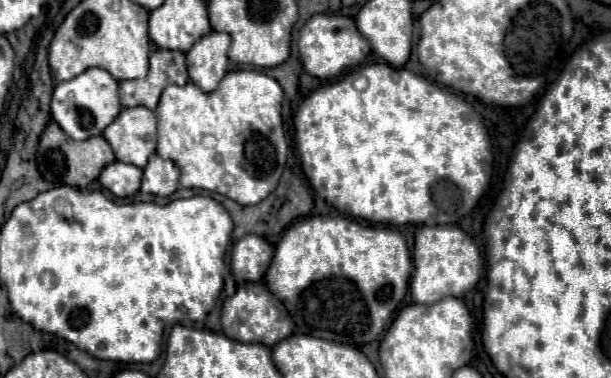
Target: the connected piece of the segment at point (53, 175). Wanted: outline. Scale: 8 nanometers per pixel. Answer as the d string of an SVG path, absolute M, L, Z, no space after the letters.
M50 120L46 130L42 132L36 154L38 154L36 156L38 170L46 180L50 180L54 184L74 184L74 186L80 186L80 188L86 188L90 182L94 182L98 178L100 170L106 164L114 162L114 152L108 146L108 142L104 140L104 136L74 140L54 120Z

